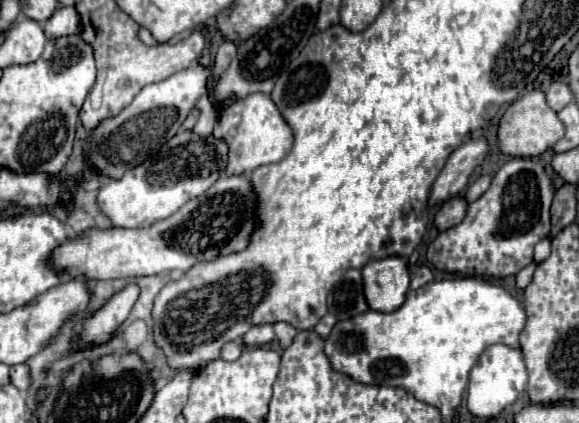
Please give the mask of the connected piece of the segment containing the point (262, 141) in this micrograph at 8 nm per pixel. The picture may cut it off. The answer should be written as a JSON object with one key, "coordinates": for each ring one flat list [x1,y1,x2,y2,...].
{"coordinates":[[254,92,252,96,246,96,244,100,238,100,230,108,222,110,214,126,214,136,224,140,230,148,228,174,250,174,258,166,280,162,294,144,290,124,284,120,274,100,262,92]]}

